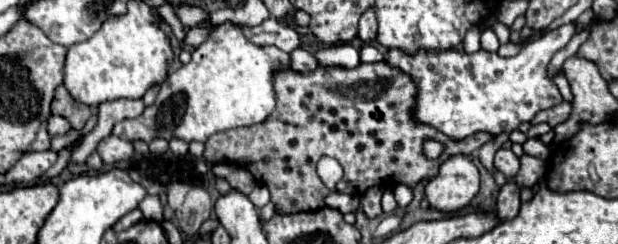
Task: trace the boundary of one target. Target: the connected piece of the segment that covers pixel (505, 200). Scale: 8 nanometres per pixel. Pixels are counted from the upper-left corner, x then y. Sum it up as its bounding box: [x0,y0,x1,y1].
[496,179,520,219]

